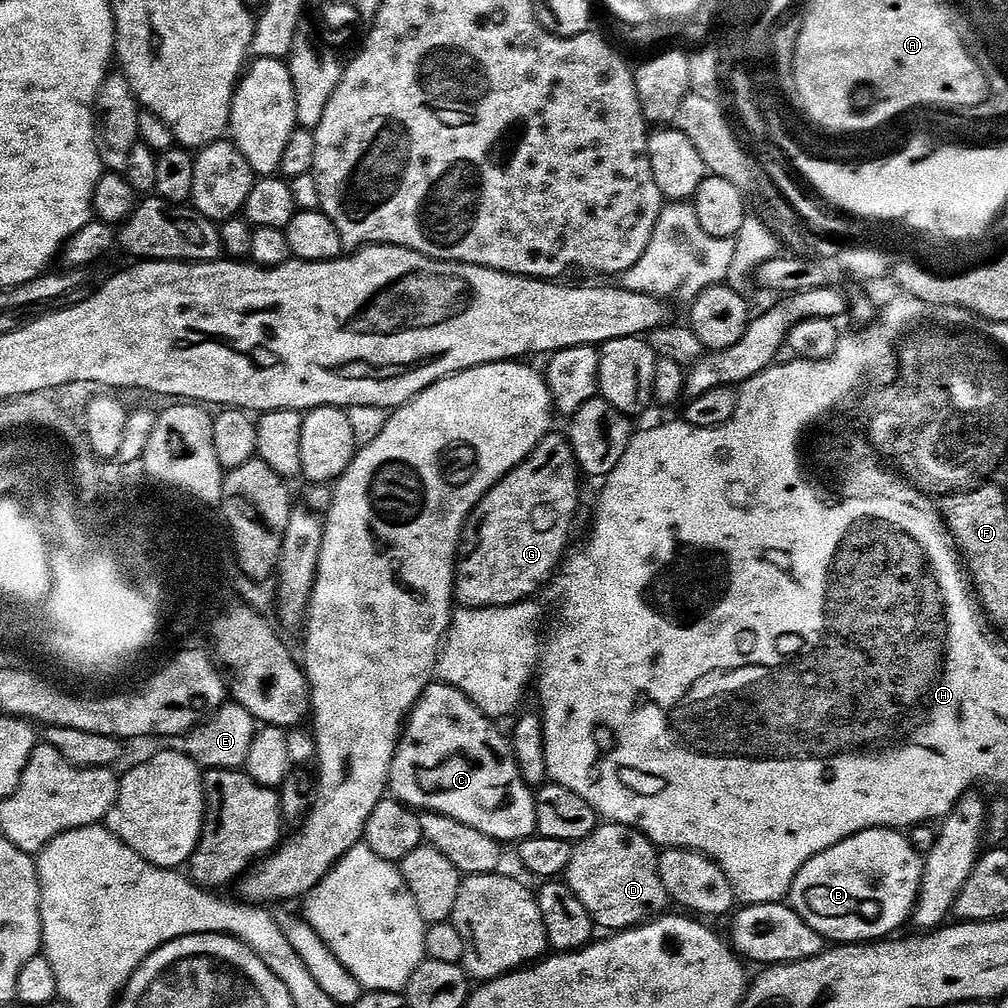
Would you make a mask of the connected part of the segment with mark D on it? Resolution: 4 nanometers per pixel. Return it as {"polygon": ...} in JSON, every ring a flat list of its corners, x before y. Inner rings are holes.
{"polygon":[[604,822,596,827,594,834,590,834,573,847,566,883,570,890,574,890,582,906,590,910,590,918,597,929,609,928,607,931,612,934,624,932,628,928,638,928,669,911,670,901,666,886,662,886,662,874,658,874,659,861,660,852,657,845,636,828]]}

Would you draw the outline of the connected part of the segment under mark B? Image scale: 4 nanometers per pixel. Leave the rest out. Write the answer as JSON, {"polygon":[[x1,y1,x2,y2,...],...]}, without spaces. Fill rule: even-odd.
{"polygon":[[867,828,858,834,854,834,850,838,846,838,842,842,838,842,834,846,830,846,830,850,826,850,822,854,818,854,814,858,810,858,810,862,806,862,806,866,802,866,802,870,798,870,798,874,792,883,790,893,790,906,802,917,802,919,810,925,814,930,818,930,818,934,822,934,825,941,841,944,863,944,865,942,879,942,885,938,891,937,905,923,909,923,910,917,916,910,916,900,920,897,920,887,922,886,922,878,924,877,924,856,919,852,910,841,907,840,903,831,895,828]]}

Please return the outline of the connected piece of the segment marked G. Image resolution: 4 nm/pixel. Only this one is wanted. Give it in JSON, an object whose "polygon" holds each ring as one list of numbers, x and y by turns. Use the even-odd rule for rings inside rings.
{"polygon":[[549,434,535,450,519,466,514,470,510,470,510,474,506,474,498,483,492,487,488,493,482,498,482,502,472,512,470,521,470,540,472,536,472,557,469,560,461,559,456,569,457,585,464,584,488,584,492,580,492,600,491,607,501,608,502,606,510,606,511,604,521,604,523,600,531,600,537,594,536,591,547,582,548,579,557,575,558,569,561,567,562,561,565,559,566,553,569,551,568,543,572,540,572,527,576,524,576,511,580,508,580,480,582,481,582,473,580,465,576,463,576,455,569,444,567,435]]}

